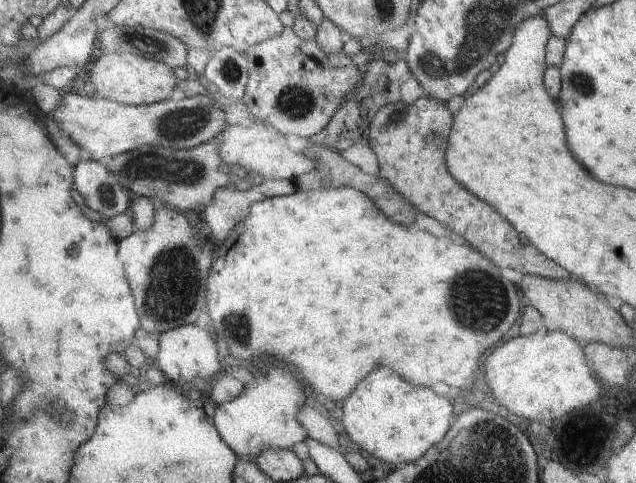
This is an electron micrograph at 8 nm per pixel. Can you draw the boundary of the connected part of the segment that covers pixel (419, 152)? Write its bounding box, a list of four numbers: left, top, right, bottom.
[369,96,570,280]

